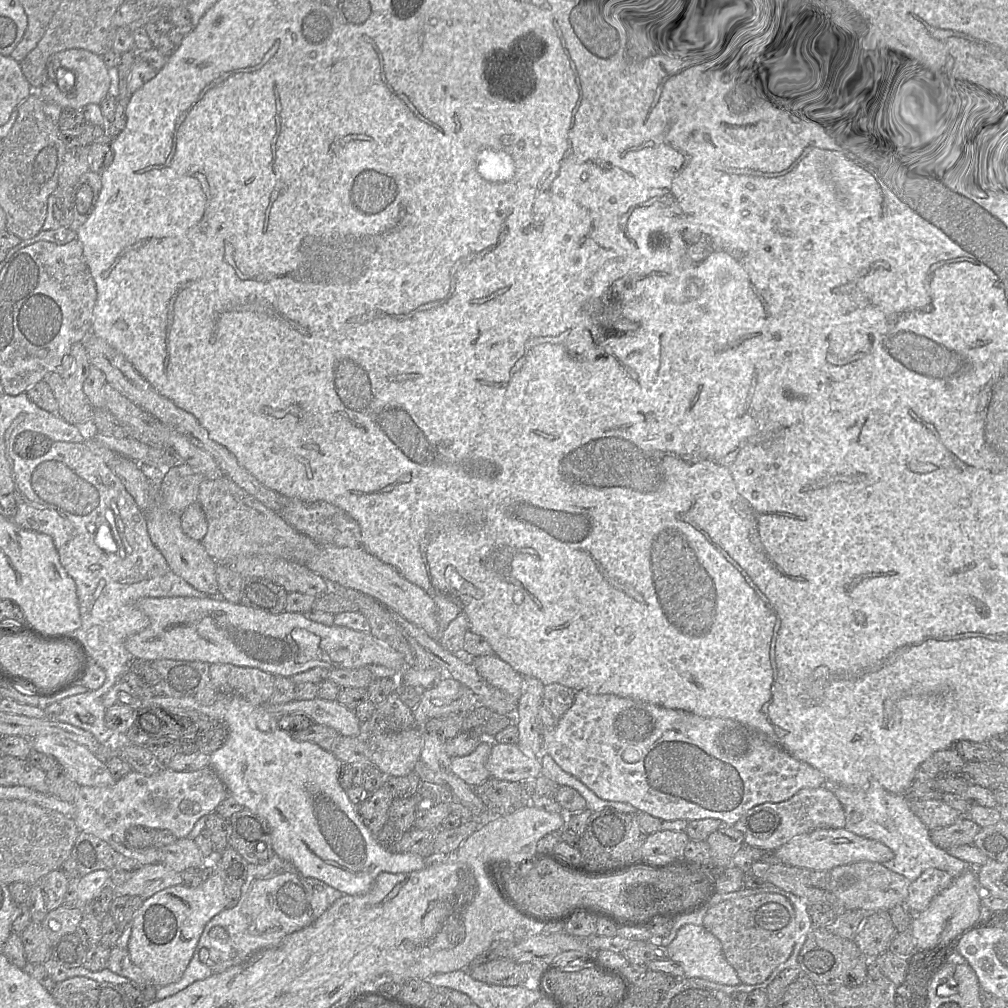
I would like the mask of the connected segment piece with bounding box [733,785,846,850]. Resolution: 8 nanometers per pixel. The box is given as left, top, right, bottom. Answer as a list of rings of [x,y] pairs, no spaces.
[[[832,786],[799,790],[788,800],[779,803],[763,803],[747,811],[733,826],[745,838],[746,847],[776,850],[796,836],[817,829],[845,828],[846,817]]]

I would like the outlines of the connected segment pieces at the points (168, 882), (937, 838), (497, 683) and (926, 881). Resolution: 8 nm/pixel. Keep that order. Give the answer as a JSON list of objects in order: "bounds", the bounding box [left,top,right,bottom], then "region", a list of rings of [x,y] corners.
[{"bounds":[113,863,183,899],"region":[[[162,863],[142,865],[131,878],[121,885],[113,886],[115,896],[135,895],[143,899],[183,882],[181,873]]]},{"bounds":[930,817,981,849],"region":[[[962,817],[955,823],[930,830],[931,841],[942,849],[974,844],[981,827],[968,817]]]},{"bounds":[469,654,524,700],"region":[[[496,654],[469,659],[477,673],[490,685],[519,700],[524,676]]]},{"bounds":[905,868,953,914],"region":[[[936,868],[925,870],[909,888],[905,906],[912,914],[925,910],[935,896],[953,883],[953,877]]]}]

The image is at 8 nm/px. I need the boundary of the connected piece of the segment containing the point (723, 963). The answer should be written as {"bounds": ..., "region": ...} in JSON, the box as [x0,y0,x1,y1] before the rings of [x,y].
{"bounds":[667,924,741,986],"region":[[[694,924],[683,926],[667,950],[668,958],[683,968],[685,978],[702,978],[729,986],[741,983],[734,968],[726,960],[720,941],[703,926]]]}

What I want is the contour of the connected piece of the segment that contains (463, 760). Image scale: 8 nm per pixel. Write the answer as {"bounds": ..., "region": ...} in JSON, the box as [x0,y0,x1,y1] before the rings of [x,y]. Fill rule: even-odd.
{"bounds":[451,740,492,787],"region":[[[483,740],[466,756],[451,758],[451,771],[471,787],[491,777],[486,763],[492,748],[492,740]]]}

